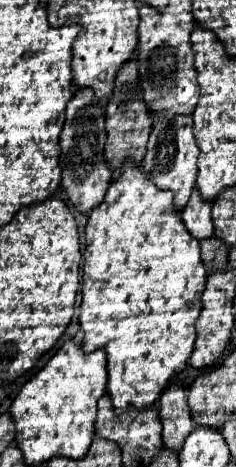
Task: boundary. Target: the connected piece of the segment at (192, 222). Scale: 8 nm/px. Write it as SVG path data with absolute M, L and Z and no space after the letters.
M198 190L192 192L186 208L182 210L182 222L186 230L196 238L196 240L206 240L214 236L214 226L212 226L212 216L210 216L212 204L202 200Z

